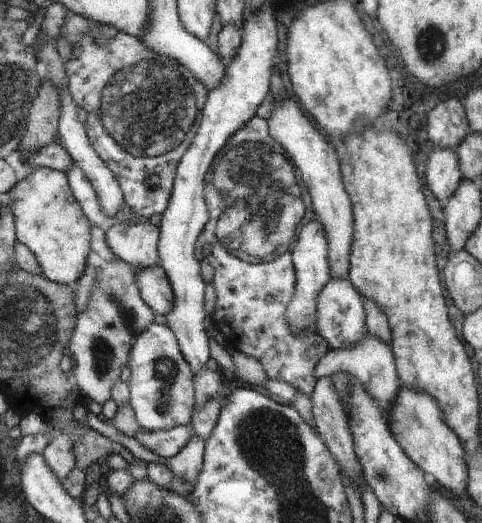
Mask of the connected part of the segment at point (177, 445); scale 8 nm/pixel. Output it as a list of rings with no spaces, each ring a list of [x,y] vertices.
[[[191,422],[160,432],[150,432],[140,427],[136,433],[136,440],[152,454],[166,460],[177,455],[193,434],[195,431]]]

